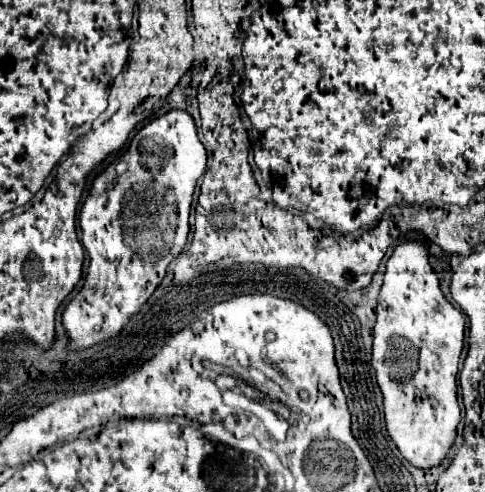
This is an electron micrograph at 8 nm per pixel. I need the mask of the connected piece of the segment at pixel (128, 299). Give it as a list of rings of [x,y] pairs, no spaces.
[[[171,110],[143,126],[129,142],[129,148],[95,178],[79,214],[83,246],[91,256],[91,264],[83,288],[61,314],[69,338],[69,352],[83,352],[99,342],[115,338],[161,284],[169,262],[185,248],[193,190],[199,176],[205,172],[205,162],[207,152],[197,138],[193,118],[185,110]]]

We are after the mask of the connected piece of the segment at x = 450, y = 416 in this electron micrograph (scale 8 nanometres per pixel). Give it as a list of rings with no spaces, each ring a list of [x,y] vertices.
[[[421,242],[399,244],[387,260],[387,272],[377,300],[377,322],[373,328],[371,364],[383,394],[385,426],[401,456],[415,468],[439,466],[455,444],[461,410],[457,404],[457,364],[465,340],[465,316],[445,300],[439,280],[429,266],[427,248]]]

